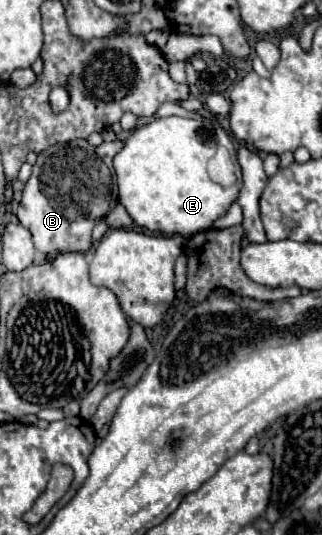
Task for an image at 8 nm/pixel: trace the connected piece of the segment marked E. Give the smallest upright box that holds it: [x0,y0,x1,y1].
[113,117,241,237]

